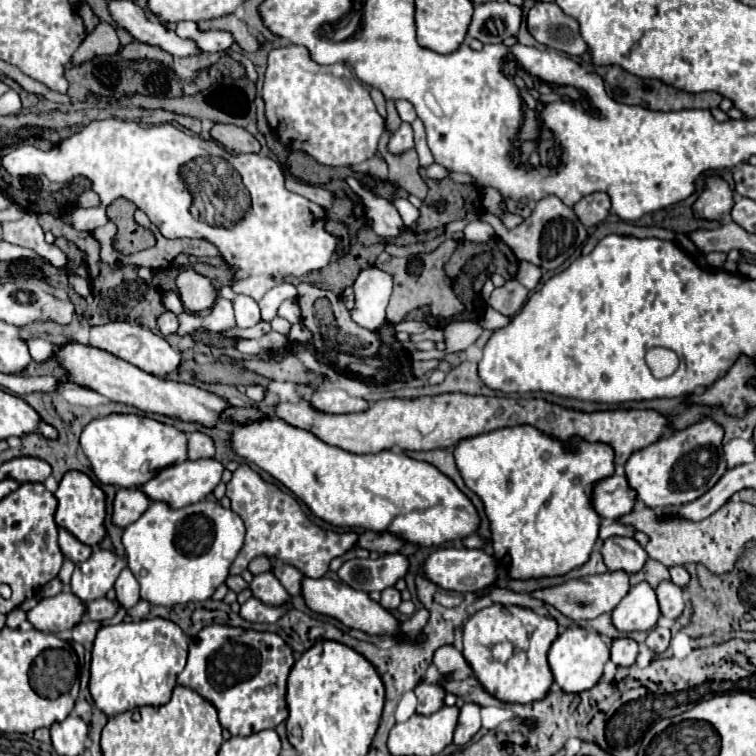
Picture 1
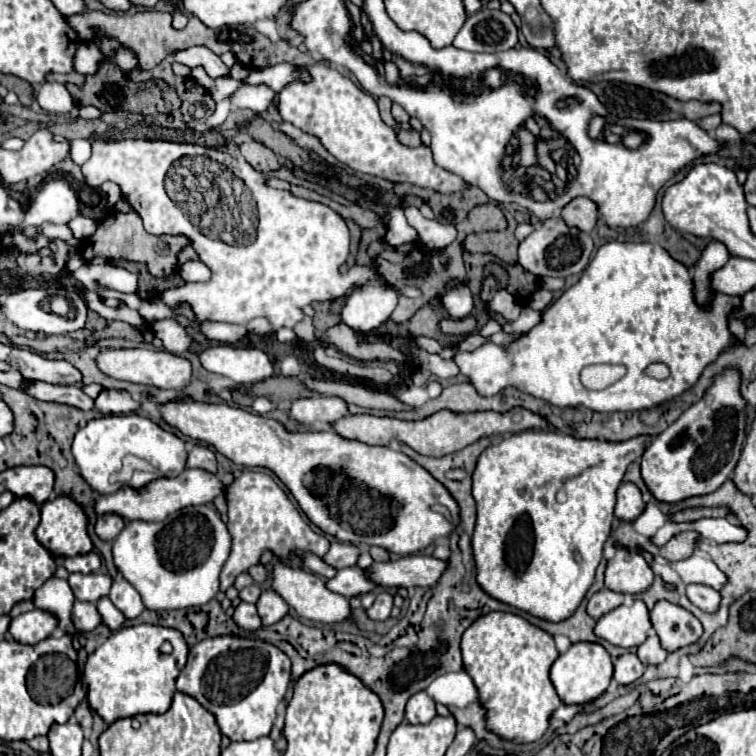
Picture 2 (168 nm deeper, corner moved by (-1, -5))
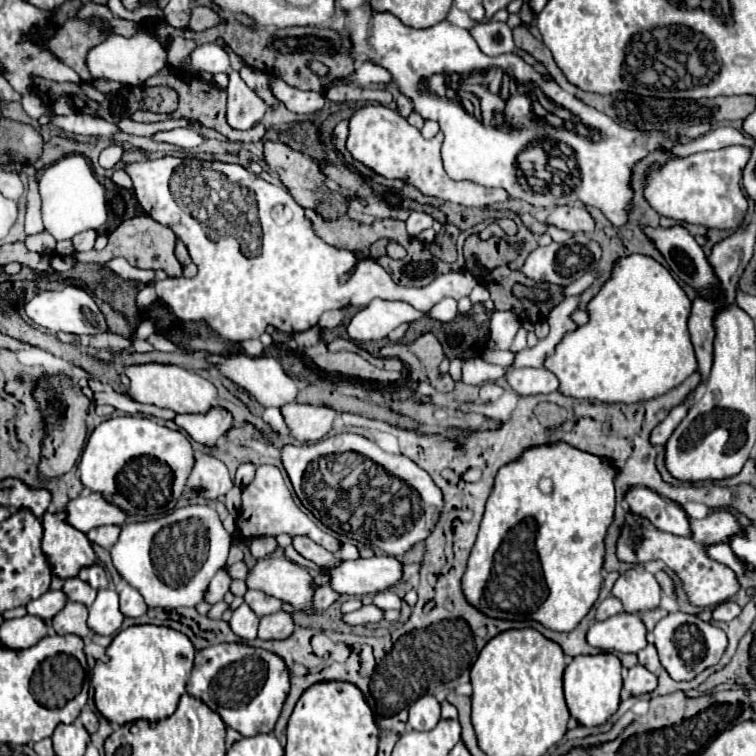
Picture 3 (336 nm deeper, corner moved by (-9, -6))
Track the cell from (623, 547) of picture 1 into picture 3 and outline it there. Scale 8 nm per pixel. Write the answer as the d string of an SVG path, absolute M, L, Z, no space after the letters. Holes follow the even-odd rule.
M624 571L614 583L612 595L622 601L628 613L642 613L660 605L660 585L648 571Z

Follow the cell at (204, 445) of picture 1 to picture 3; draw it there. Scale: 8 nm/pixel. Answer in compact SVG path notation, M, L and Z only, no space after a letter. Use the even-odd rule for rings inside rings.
M196 451L194 455L196 455L196 463L194 463L194 469L188 477L186 487L202 489L204 499L216 499L220 495L226 495L234 485L228 475L226 465L210 453Z

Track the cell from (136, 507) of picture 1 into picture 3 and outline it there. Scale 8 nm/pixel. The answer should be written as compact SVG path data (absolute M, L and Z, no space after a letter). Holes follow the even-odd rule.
M106 525L106 527L98 527L98 529L92 529L90 533L86 533L86 537L92 541L92 543L98 543L106 549L110 549L118 537L120 537L120 527L116 525Z

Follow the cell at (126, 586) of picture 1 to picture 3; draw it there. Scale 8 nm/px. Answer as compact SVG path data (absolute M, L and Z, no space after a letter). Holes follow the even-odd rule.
M126 585L122 591L120 591L120 609L126 617L140 617L146 613L146 601L144 597L140 595L138 589Z

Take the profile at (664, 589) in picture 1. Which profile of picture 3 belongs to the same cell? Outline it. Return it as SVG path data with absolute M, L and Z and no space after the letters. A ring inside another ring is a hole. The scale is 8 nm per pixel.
M682 611L662 617L654 627L654 637L654 645L658 649L662 667L676 681L688 681L706 667L716 665L726 649L726 633L722 633L722 629L698 619L696 615L688 615Z

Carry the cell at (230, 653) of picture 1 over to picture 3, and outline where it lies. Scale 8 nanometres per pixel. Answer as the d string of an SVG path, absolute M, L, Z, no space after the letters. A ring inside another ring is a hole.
M220 643L196 653L186 691L204 701L240 735L256 737L260 733L272 733L290 691L290 673L284 659L272 651L244 643Z

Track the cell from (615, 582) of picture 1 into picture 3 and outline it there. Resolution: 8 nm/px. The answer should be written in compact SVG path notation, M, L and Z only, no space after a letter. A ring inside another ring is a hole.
M606 597L596 609L596 621L604 621L620 611L622 611L622 601L618 601L616 597Z

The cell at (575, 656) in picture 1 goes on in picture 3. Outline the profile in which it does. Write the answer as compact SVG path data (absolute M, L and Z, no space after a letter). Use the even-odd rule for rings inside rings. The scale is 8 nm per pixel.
M612 653L578 655L570 661L570 665L564 671L564 695L570 715L578 723L586 727L596 727L612 717L612 713L618 709L620 703L620 689L622 689L620 669L622 669L620 659Z

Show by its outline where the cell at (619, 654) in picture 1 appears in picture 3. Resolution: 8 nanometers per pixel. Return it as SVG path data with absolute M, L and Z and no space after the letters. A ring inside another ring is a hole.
M634 665L624 675L624 689L630 695L642 695L656 689L656 675L650 673L644 665Z

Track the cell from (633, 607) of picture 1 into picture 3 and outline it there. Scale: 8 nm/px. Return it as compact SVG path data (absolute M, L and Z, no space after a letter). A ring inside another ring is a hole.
M618 613L604 621L596 621L586 635L592 647L604 651L620 651L620 653L638 653L648 645L646 641L646 625L636 613Z

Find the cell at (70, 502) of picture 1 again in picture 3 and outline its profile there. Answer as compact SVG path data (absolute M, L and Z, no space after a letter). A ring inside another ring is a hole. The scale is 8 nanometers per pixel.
M64 511L44 513L44 539L42 549L50 559L52 573L64 579L76 577L78 571L96 561L88 537L68 523Z

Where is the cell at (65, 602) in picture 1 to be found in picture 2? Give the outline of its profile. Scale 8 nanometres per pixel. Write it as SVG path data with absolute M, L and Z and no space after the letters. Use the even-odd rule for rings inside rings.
M30 610L12 618L10 622L10 636L20 644L38 644L40 640L48 638L56 628L56 618L44 610Z

